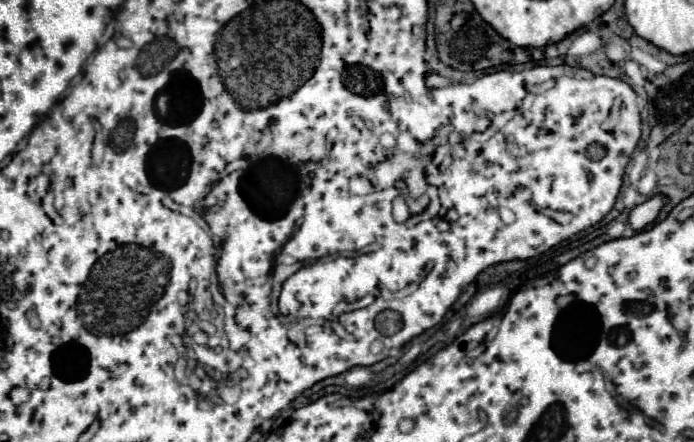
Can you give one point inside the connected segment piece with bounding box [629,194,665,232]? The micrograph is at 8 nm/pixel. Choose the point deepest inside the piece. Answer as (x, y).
(645, 213)

